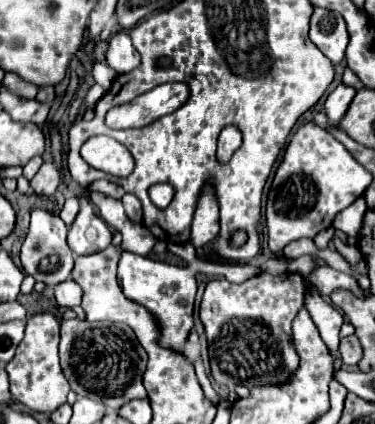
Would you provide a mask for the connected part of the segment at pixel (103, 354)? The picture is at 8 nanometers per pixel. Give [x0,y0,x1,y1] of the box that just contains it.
[60,320,146,408]

